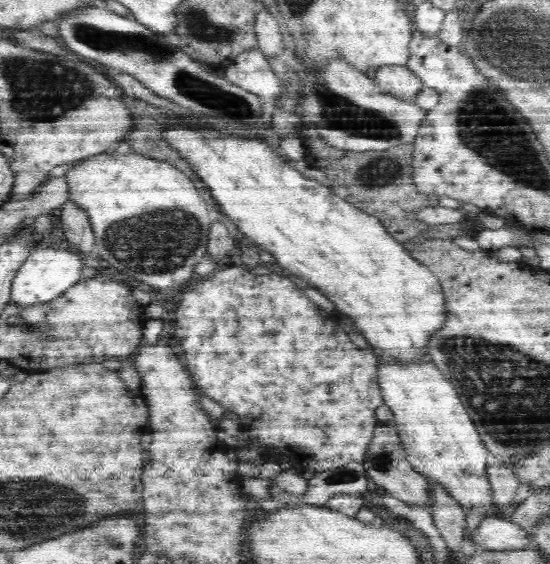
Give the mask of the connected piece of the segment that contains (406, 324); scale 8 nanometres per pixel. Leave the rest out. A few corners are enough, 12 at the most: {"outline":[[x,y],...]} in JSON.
{"outline":[[173,125],[221,215],[373,349],[425,353],[438,280],[255,139]]}

